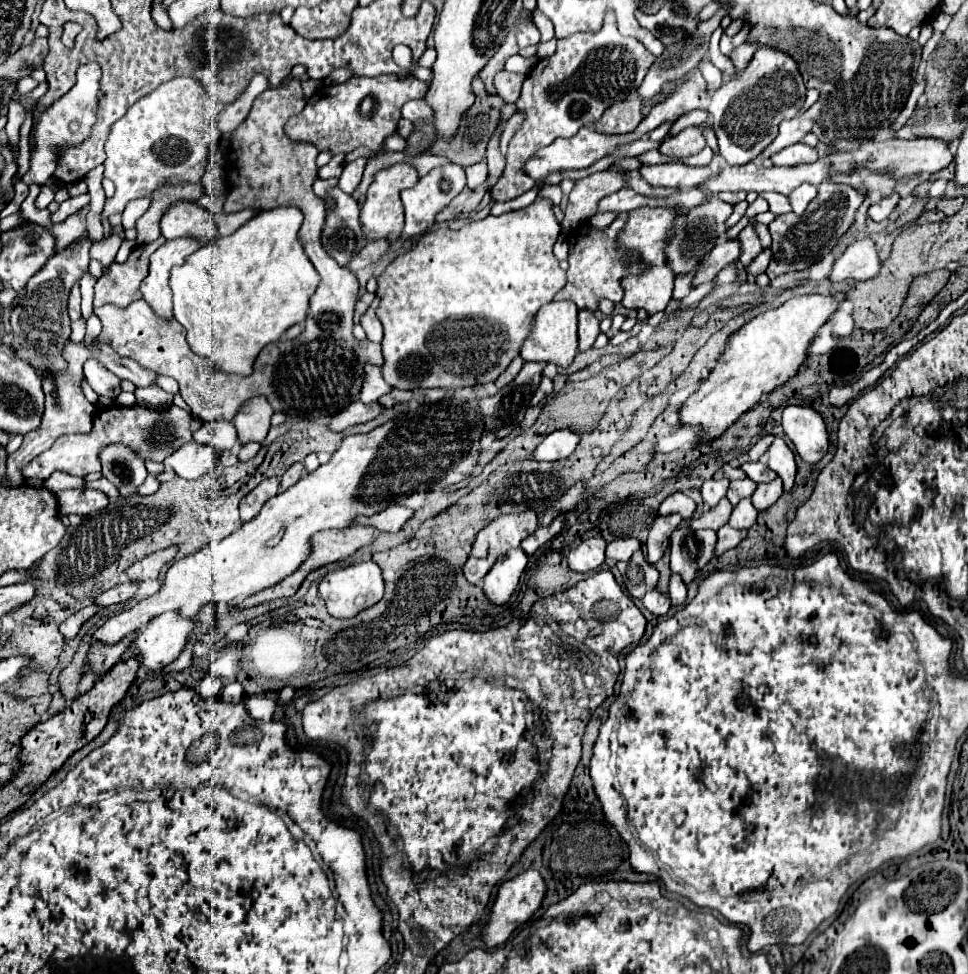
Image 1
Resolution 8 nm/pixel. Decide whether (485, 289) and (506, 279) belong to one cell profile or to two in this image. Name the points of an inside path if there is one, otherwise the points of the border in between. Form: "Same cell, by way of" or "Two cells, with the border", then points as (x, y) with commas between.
Same cell, by way of (495, 297), (497, 285), (502, 276)

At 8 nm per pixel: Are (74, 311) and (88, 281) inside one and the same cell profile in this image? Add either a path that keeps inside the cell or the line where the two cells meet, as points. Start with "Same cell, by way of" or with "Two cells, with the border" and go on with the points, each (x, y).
Two cells, with the border (78, 284), (80, 285), (82, 295), (82, 317)

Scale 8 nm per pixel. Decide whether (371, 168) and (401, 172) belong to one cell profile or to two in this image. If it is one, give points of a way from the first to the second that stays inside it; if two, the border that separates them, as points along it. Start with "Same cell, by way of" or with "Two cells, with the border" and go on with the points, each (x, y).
Two cells, with the border (360, 208), (362, 208), (367, 199), (369, 185), (373, 183), (374, 176), (378, 173), (378, 170), (383, 170), (392, 164), (404, 160)

